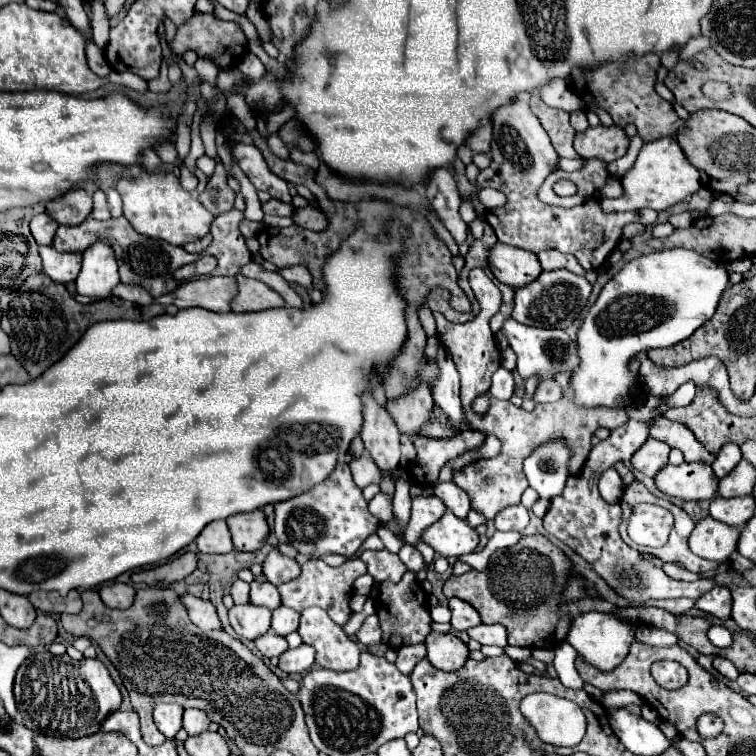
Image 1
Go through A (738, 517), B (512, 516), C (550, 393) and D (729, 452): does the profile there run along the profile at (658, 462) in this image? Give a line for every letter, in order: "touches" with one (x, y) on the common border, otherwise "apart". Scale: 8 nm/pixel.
A: apart
B: apart
C: apart
D: apart

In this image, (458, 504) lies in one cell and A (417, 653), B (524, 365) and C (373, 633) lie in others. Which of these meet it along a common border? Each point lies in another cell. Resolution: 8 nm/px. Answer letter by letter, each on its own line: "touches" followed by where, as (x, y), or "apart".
A: apart
B: apart
C: apart

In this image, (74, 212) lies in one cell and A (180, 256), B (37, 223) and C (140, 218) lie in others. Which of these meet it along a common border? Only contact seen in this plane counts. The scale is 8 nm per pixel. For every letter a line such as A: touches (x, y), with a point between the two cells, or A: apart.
A: touches (74, 225)
B: touches (52, 218)
C: apart

